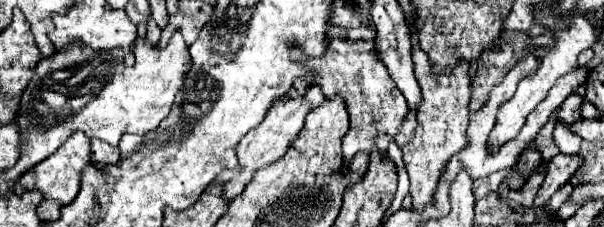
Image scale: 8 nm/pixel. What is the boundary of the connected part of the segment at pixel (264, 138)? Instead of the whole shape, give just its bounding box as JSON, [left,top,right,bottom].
[223,86,325,204]

